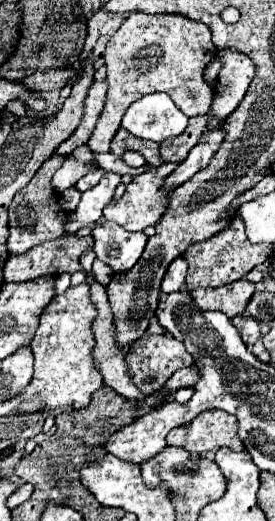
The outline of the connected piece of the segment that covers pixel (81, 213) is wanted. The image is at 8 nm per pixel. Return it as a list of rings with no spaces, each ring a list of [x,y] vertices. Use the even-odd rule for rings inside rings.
[[[105,172],[105,176],[101,178],[101,182],[95,188],[81,194],[81,202],[77,204],[77,210],[67,216],[67,222],[65,222],[67,232],[75,232],[75,230],[85,228],[85,226],[93,228],[101,220],[101,210],[111,202],[113,192],[115,192],[117,184],[121,182],[119,174]],[[105,176],[111,176],[111,182],[103,184]]]

